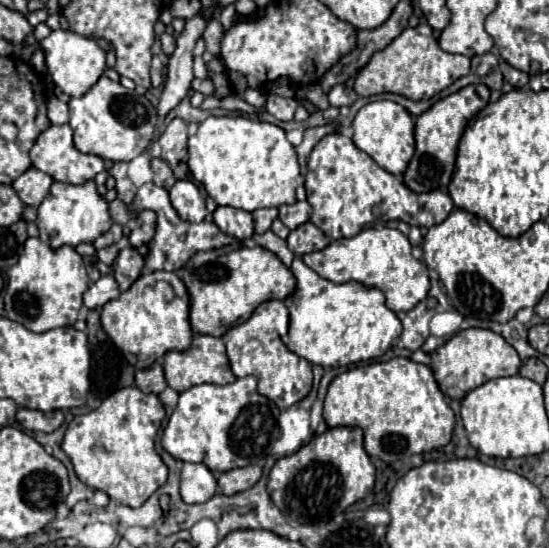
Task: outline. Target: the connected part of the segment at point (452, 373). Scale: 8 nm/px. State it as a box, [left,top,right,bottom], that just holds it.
[430,328,520,400]

